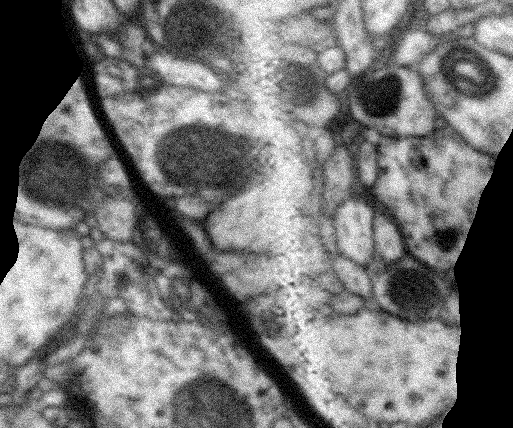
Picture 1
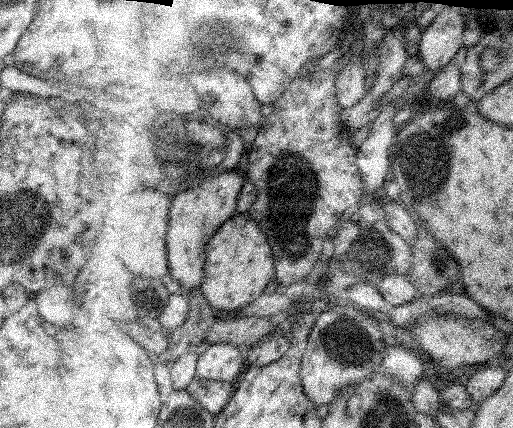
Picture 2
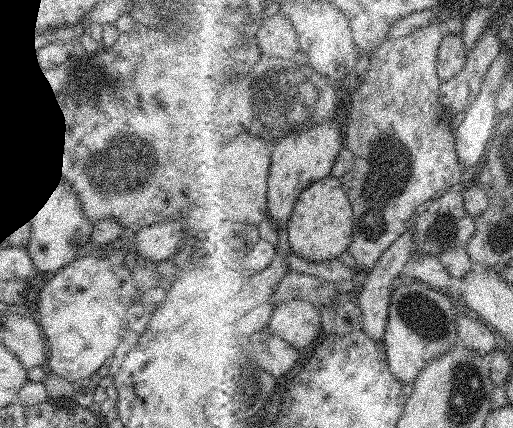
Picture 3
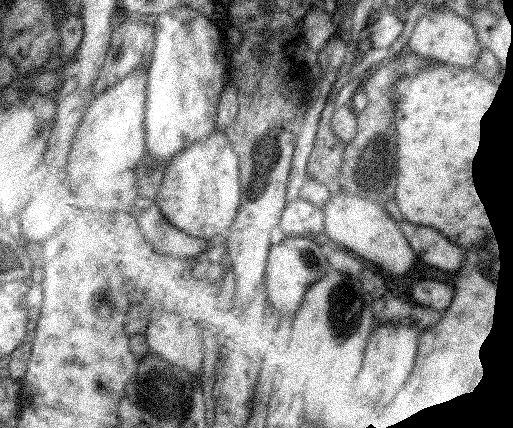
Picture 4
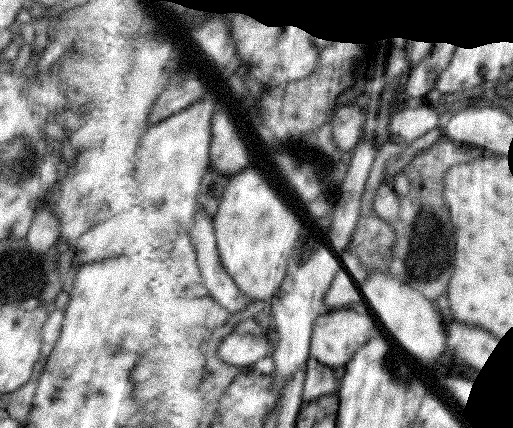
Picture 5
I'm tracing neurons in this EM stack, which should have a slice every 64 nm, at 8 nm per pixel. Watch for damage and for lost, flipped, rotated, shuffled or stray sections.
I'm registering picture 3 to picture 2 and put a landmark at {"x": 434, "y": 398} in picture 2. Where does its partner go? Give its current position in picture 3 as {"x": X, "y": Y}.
{"x": 509, "y": 379}

